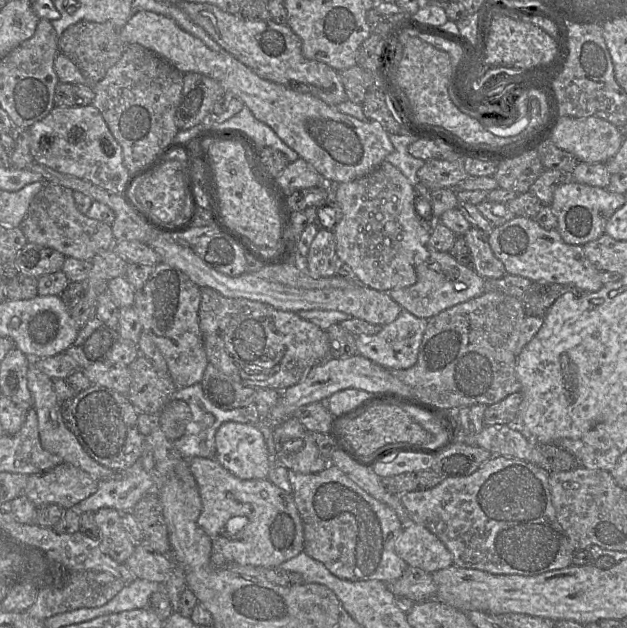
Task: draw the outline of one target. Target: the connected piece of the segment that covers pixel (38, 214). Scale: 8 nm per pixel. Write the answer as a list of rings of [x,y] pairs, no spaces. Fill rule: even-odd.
[[[47,183],[31,201],[20,224],[28,242],[55,249],[65,257],[91,261],[99,251],[111,249],[115,243],[111,225],[82,214],[75,203],[73,190]]]

